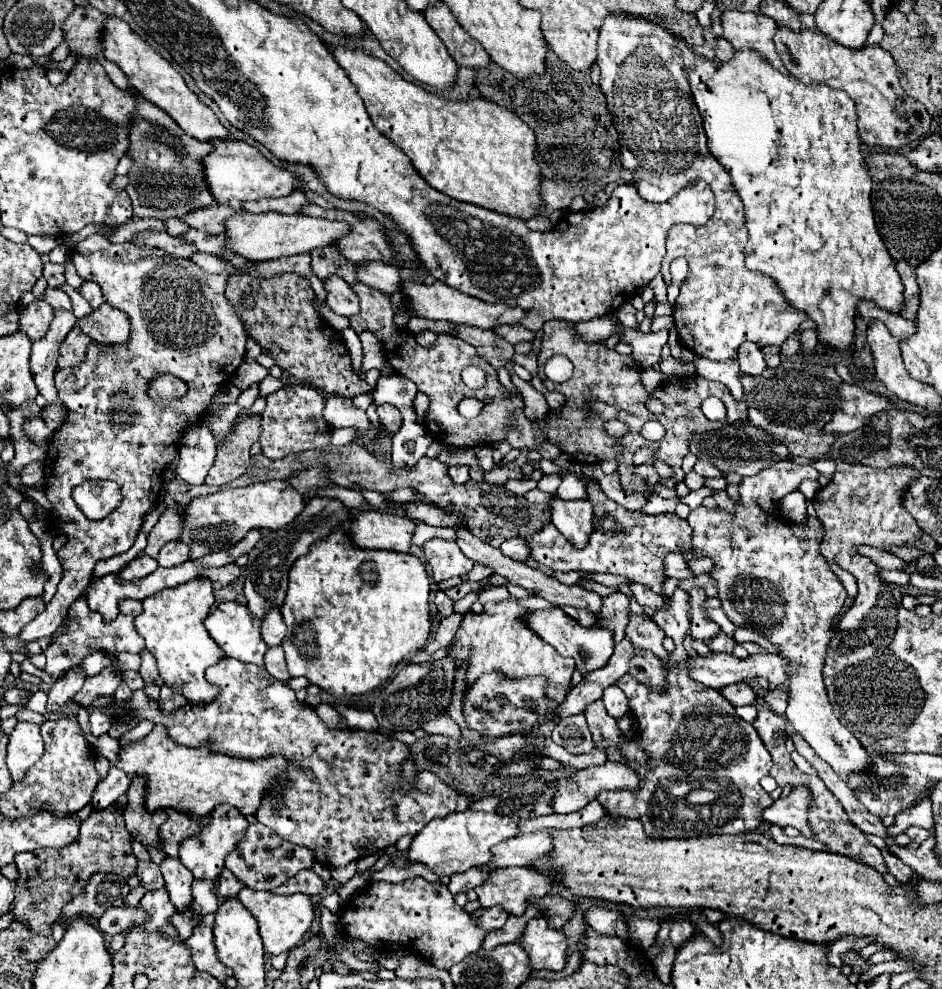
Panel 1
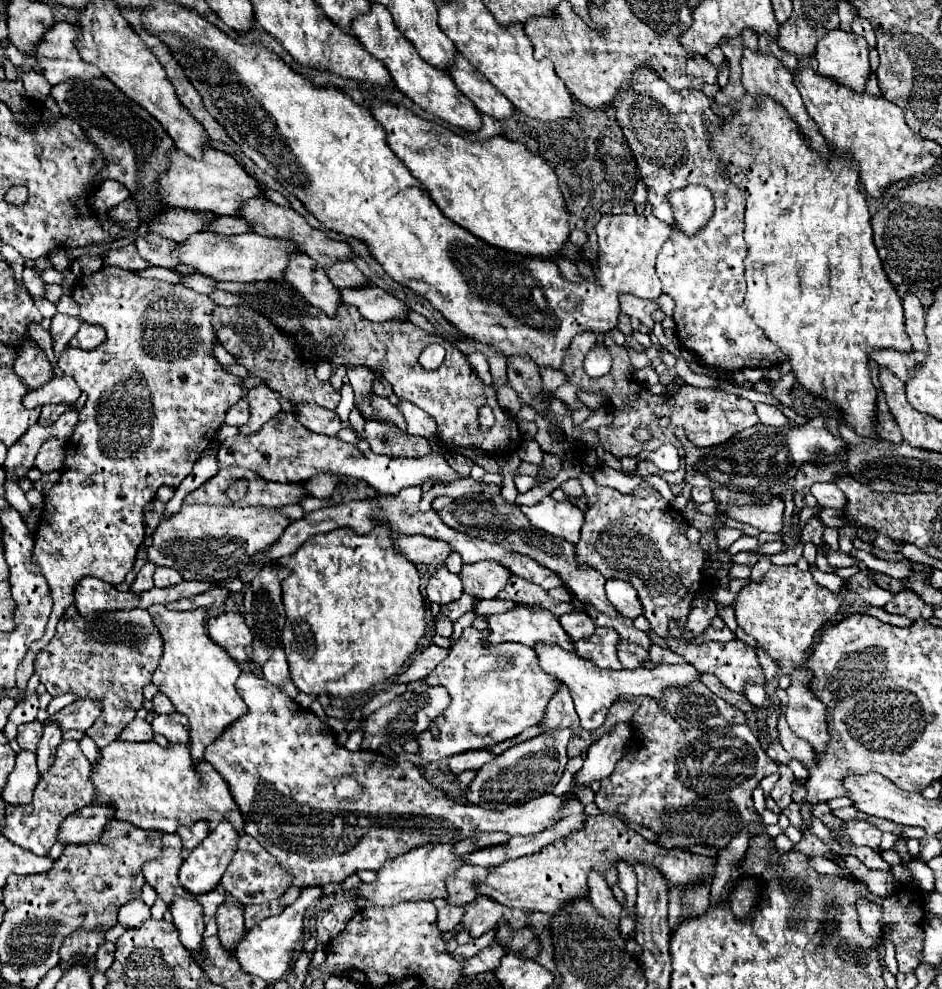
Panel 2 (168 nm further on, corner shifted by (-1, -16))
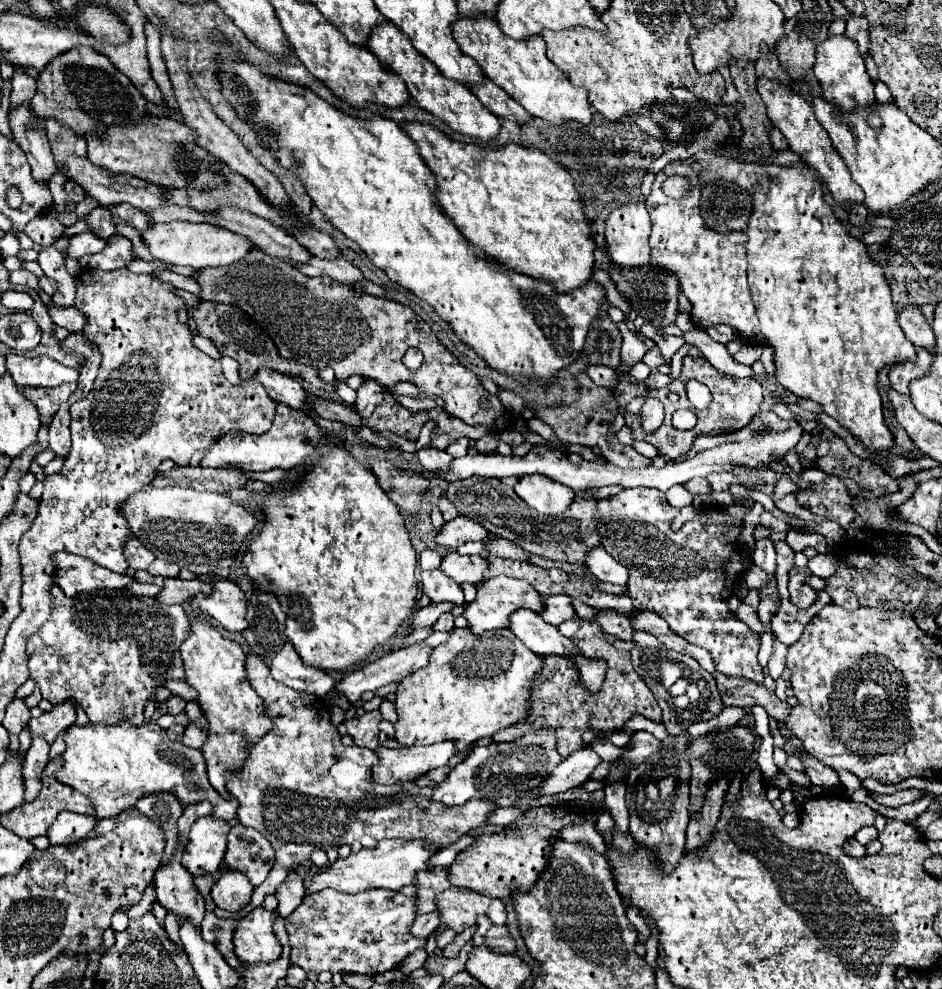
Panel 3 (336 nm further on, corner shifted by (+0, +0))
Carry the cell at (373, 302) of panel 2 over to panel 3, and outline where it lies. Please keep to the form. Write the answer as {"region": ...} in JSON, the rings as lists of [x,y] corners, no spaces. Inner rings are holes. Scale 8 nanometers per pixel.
{"region":[[[312,256],[312,260],[308,260],[308,264],[298,264],[296,268],[306,276],[328,276],[346,286],[354,286],[356,280],[364,280],[362,272],[342,256],[336,260],[320,260],[320,258]]]}

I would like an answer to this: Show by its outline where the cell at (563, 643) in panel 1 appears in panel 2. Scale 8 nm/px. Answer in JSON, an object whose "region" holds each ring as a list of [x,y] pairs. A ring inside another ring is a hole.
{"region":[[[517,604],[505,614],[489,616],[489,642],[519,642],[535,648],[537,644],[557,644],[567,652],[577,652],[573,640],[561,628],[559,620],[541,606]]]}

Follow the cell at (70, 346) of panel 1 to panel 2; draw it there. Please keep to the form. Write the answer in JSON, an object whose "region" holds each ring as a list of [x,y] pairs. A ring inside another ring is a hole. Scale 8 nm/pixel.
{"region":[[[63,372],[63,376],[53,378],[53,382],[45,384],[43,388],[29,392],[23,398],[23,406],[25,408],[35,408],[35,406],[43,406],[43,404],[69,404],[75,402],[79,398],[81,390],[77,386],[77,382],[73,380],[73,376],[69,376],[67,372]]]}

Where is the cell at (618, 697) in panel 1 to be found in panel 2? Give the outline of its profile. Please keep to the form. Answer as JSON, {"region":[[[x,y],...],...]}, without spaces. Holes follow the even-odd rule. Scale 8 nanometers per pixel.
{"region":[[[617,724],[613,732],[607,732],[593,746],[589,746],[585,764],[577,772],[577,778],[575,778],[577,784],[589,786],[589,782],[603,780],[605,776],[609,776],[615,764],[625,754],[625,748],[629,748],[631,734],[633,734],[631,724]]]}

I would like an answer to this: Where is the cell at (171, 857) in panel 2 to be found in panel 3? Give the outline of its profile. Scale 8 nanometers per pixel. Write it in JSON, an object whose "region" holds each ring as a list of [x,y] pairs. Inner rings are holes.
{"region":[[[180,844],[172,862],[154,874],[156,898],[168,912],[176,914],[180,922],[188,920],[196,928],[200,928],[200,922],[206,912],[204,898],[200,896],[200,892],[196,892],[192,884],[192,874],[188,874],[180,864],[182,852],[184,844]]]}

